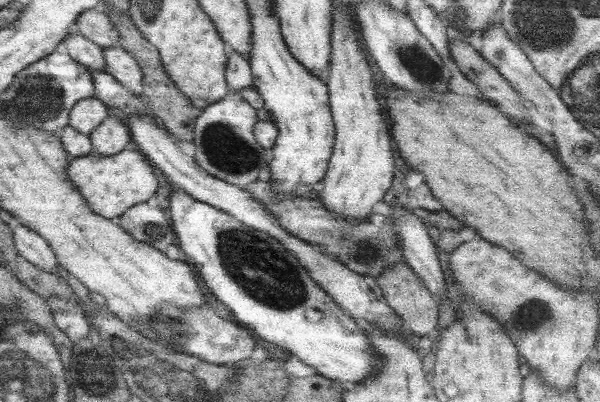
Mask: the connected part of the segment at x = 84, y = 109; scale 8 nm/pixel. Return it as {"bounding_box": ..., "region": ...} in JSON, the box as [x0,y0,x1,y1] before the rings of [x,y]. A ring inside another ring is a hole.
{"bounding_box":[67,98,109,136],"region":[[[87,98],[87,100],[79,100],[71,112],[69,112],[69,122],[67,126],[71,126],[75,132],[89,136],[105,118],[109,116],[107,112],[107,104],[103,104],[101,100]]]}

